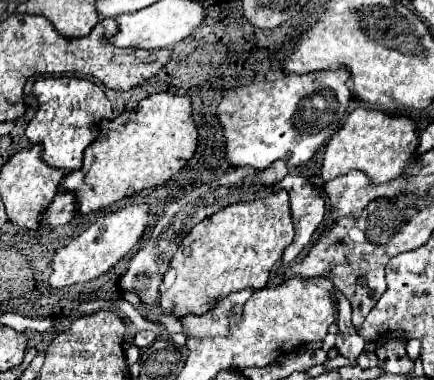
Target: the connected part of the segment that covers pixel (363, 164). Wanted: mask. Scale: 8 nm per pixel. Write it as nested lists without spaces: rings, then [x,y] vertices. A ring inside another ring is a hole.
[[[358,106],[348,114],[344,126],[326,144],[320,176],[328,182],[350,170],[360,170],[368,176],[370,184],[384,184],[400,176],[400,172],[412,162],[416,148],[418,130],[408,116],[388,116],[384,112]]]

